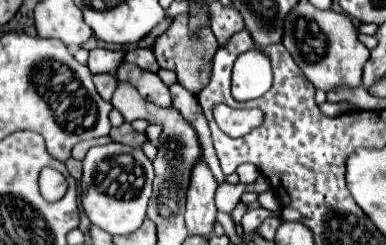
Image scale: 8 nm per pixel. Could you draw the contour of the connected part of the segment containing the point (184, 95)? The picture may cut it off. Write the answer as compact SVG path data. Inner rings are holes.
M172 83L168 89L170 89L170 95L172 95L172 107L184 119L188 119L188 123L192 123L192 127L196 129L198 139L200 139L200 145L202 145L202 155L204 155L204 161L208 163L210 171L212 173L222 171L220 169L220 163L216 159L214 147L212 147L212 139L210 139L210 129L208 129L206 117L200 113L200 103L196 103L196 99L192 97L192 93L186 91L180 83Z

